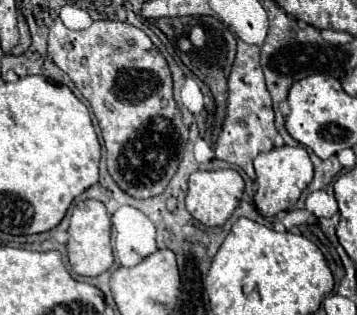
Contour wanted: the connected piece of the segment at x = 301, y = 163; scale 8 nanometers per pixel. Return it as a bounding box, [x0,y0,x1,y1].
[254,146,314,218]

